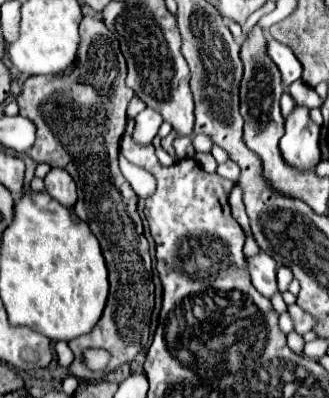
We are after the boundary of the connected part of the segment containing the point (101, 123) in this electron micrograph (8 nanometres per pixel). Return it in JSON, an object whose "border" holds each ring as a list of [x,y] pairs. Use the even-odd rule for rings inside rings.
{"border":[[[84,16],[80,22],[80,46],[76,60],[60,74],[54,76],[30,76],[22,92],[18,96],[20,114],[30,118],[36,124],[36,144],[26,152],[36,162],[50,162],[50,166],[60,166],[70,172],[78,186],[78,202],[74,206],[74,212],[80,220],[84,220],[92,234],[98,238],[102,246],[102,254],[106,258],[108,274],[110,274],[110,296],[104,308],[102,318],[92,328],[92,332],[78,336],[68,342],[70,350],[74,352],[74,362],[70,364],[70,372],[82,380],[100,380],[102,376],[114,372],[124,362],[132,362],[134,356],[148,344],[148,332],[150,332],[150,316],[154,310],[154,284],[152,284],[152,260],[148,252],[148,240],[144,238],[142,220],[136,212],[138,196],[128,184],[128,180],[122,176],[118,168],[118,146],[120,138],[124,134],[126,126],[126,108],[130,100],[134,98],[134,90],[126,86],[126,60],[120,52],[120,44],[116,36],[108,30],[104,20],[98,16]],[[86,348],[104,348],[112,354],[112,360],[108,368],[100,374],[94,374],[82,364],[82,350]]]}

